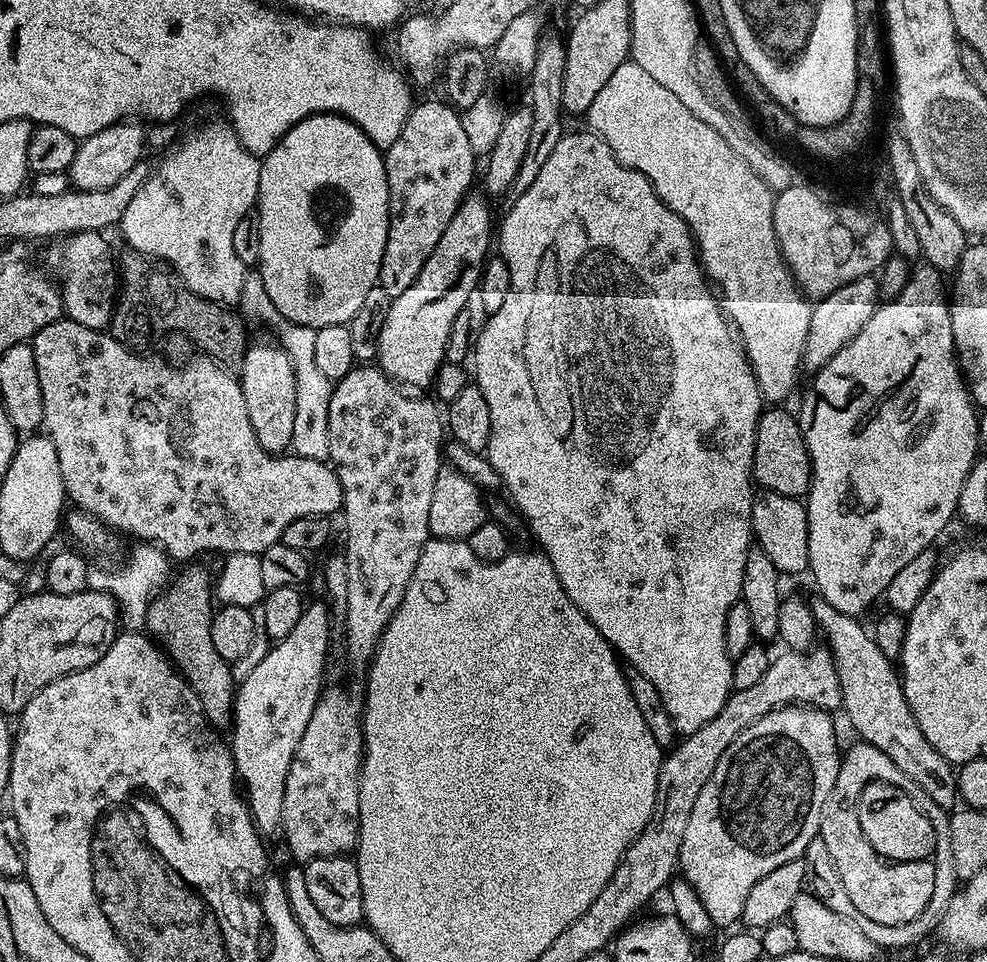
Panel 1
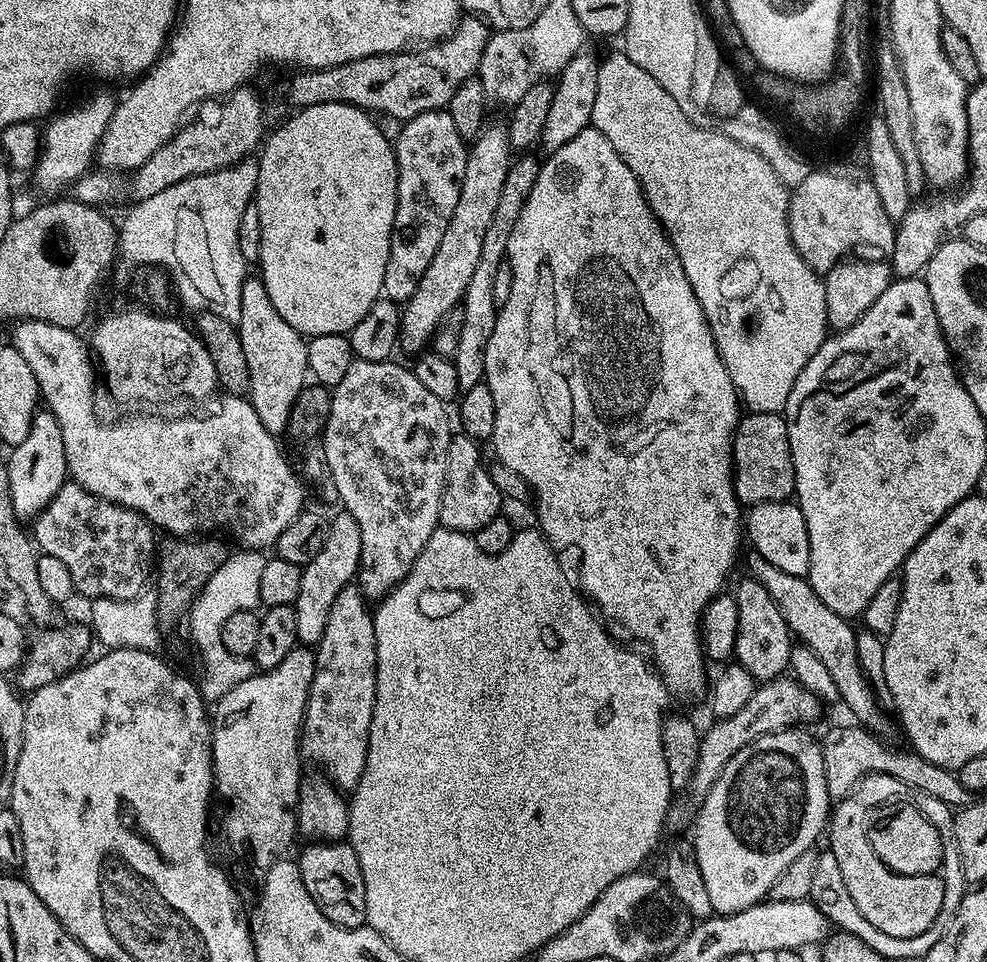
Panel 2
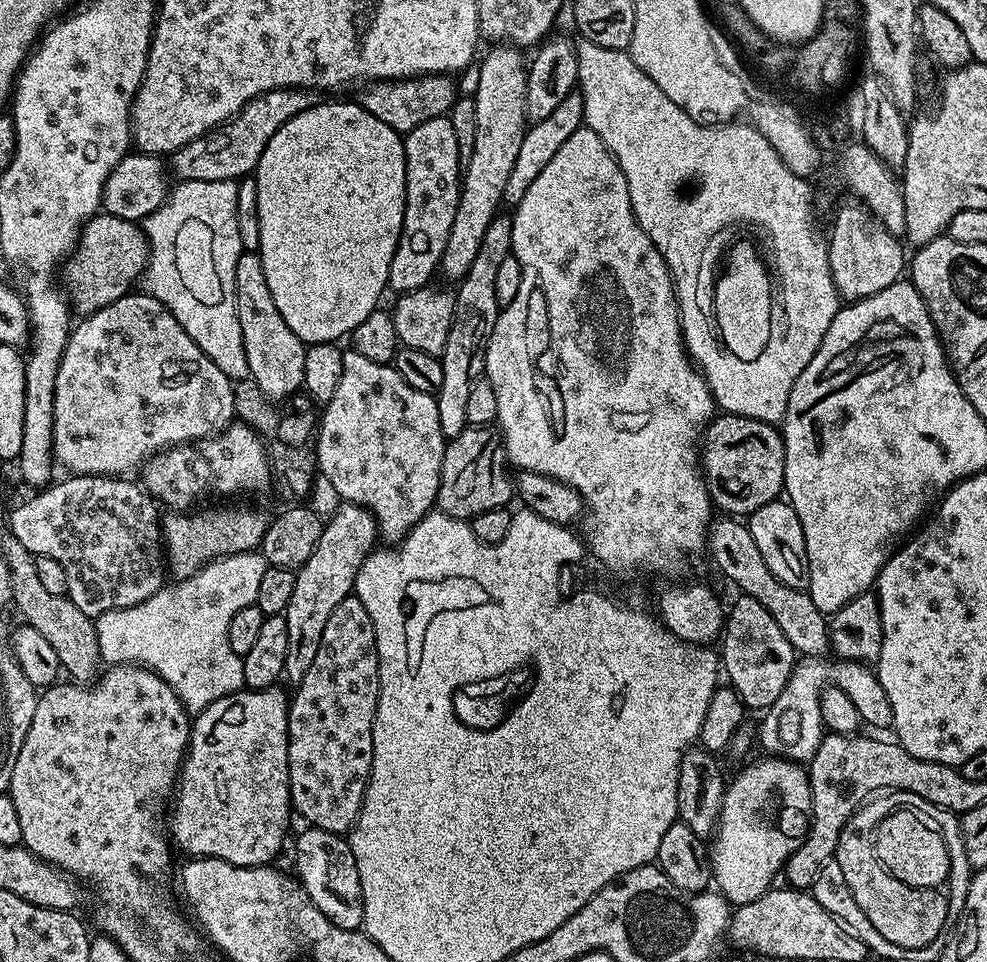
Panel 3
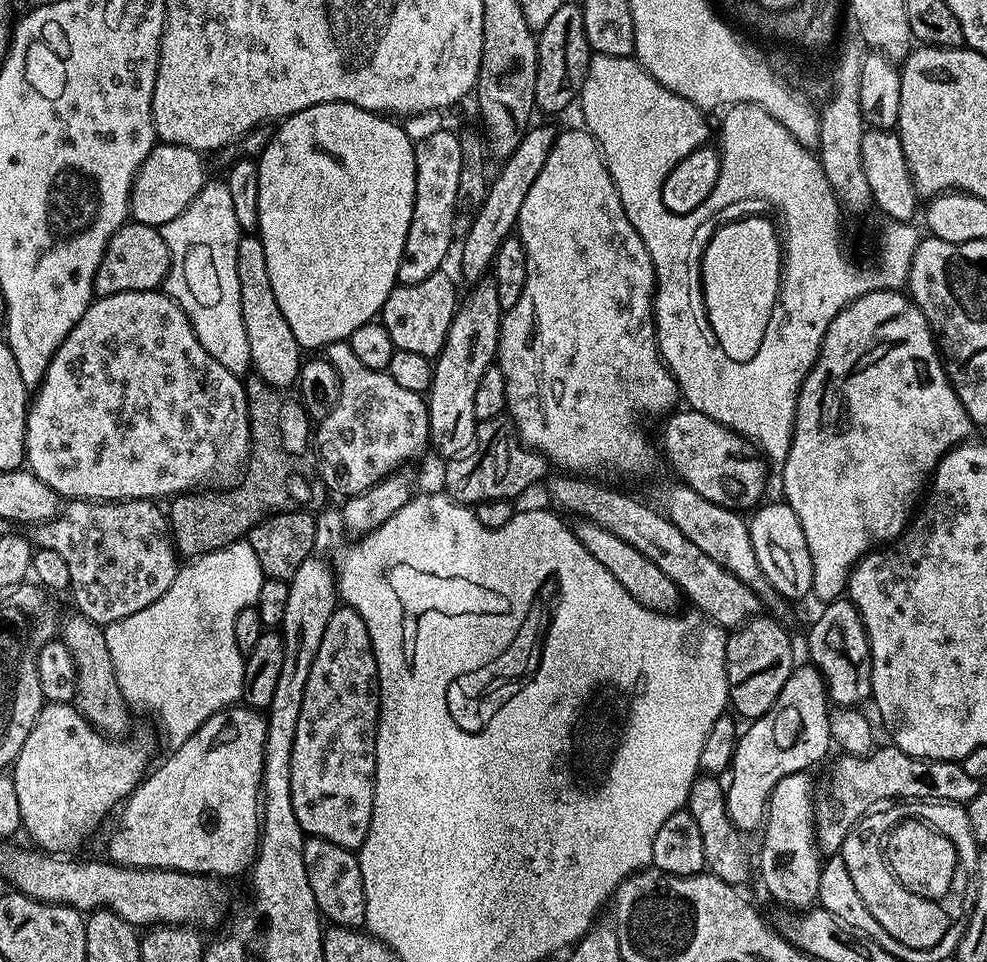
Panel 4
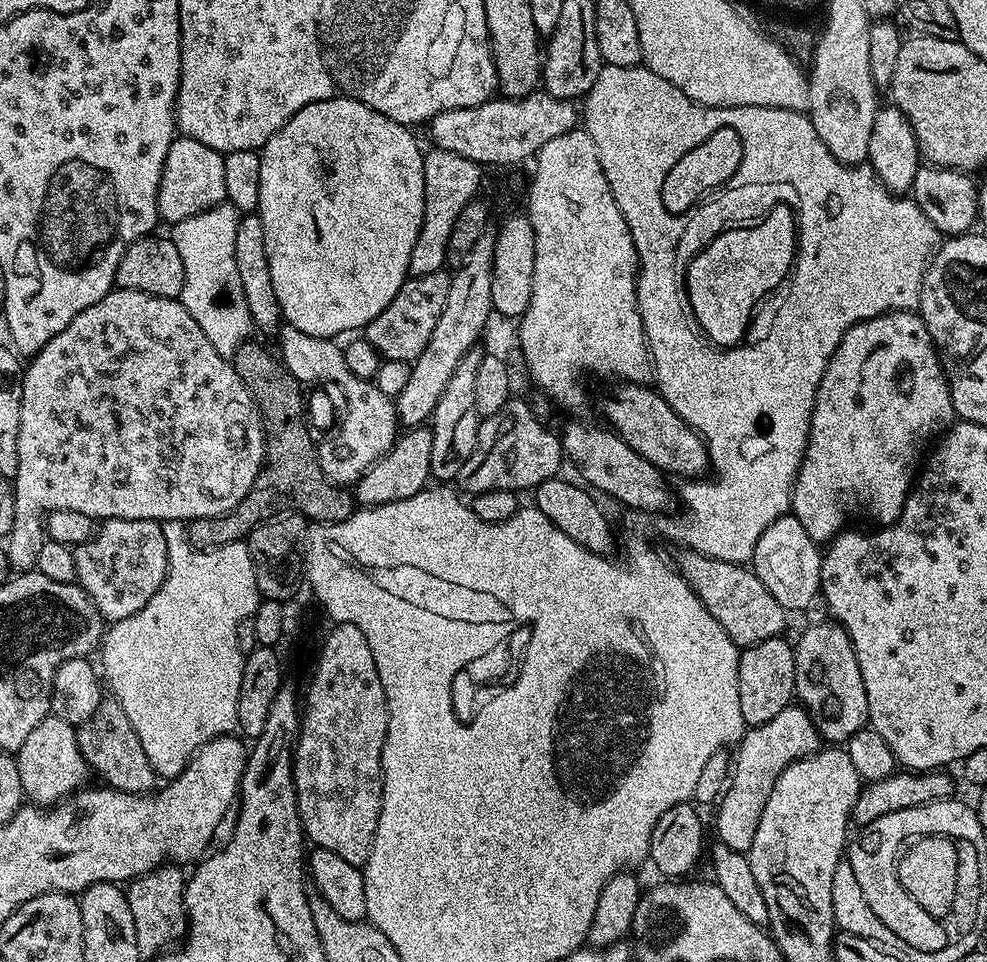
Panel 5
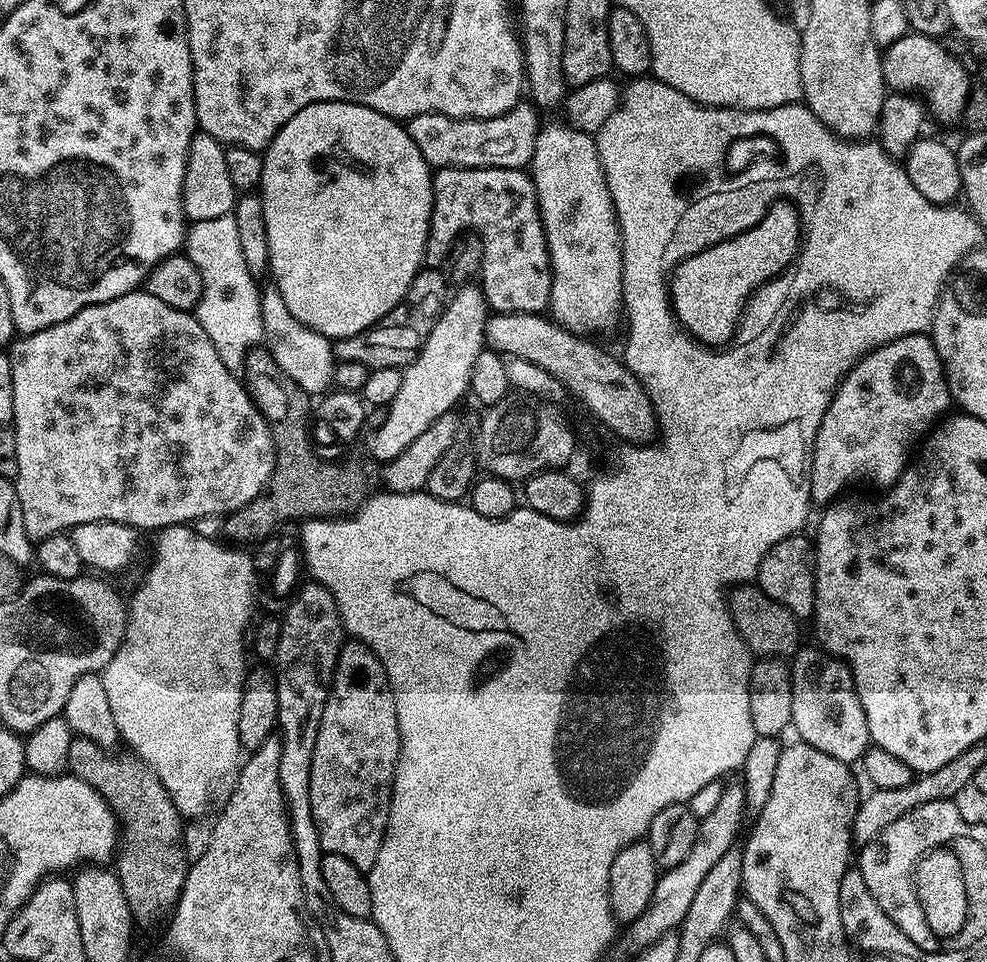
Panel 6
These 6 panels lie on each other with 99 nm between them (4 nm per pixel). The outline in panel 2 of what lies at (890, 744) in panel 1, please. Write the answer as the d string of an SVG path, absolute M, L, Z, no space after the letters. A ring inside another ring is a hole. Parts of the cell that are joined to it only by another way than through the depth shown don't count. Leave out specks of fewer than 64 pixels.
M758 555L749 556L748 568L752 571L749 573L755 580L762 582L766 590L770 590L774 602L778 602L778 610L782 610L782 618L786 618L788 631L793 637L822 660L822 664L829 670L830 677L838 688L842 704L857 716L855 719L861 725L879 730L878 728L884 724L884 716L880 713L880 704L876 701L875 694L872 693L873 685L869 683L859 664L857 629L852 629L848 625L851 623L845 617L834 614L834 610L830 610L830 606L826 606L826 602L822 602L822 598L814 594L811 584L805 577L786 574L786 570L778 570L778 566L770 566L770 562L766 562Z

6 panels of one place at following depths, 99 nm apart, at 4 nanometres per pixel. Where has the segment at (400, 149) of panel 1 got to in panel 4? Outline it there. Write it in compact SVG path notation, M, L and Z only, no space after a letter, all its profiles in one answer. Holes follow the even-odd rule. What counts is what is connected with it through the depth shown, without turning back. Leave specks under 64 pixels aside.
M440 128L425 140L417 139L416 145L416 193L414 194L414 218L410 218L410 230L406 234L406 246L402 250L402 262L398 262L397 281L412 284L441 271L450 243L450 225L456 209L458 170L460 169L460 138L454 131Z

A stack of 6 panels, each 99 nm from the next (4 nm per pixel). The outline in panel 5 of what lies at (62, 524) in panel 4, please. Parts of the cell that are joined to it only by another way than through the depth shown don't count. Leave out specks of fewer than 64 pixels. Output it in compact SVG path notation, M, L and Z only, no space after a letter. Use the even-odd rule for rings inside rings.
M114 518L103 521L86 542L75 545L76 579L105 621L115 622L138 614L168 573L168 543L159 520Z

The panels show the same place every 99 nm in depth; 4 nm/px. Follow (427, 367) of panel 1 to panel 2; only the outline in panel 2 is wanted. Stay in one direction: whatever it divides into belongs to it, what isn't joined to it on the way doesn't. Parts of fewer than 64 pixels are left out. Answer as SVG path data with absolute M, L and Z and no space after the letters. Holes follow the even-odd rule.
M489 123L471 141L466 158L466 174L462 174L462 188L450 224L442 235L434 258L418 282L418 290L414 290L414 294L403 305L398 339L401 349L405 348L411 354L425 351L440 321L463 301L466 286L470 286L470 277L474 275L478 258L482 255L482 241L490 226L490 217L494 215L498 197L502 195L502 182L506 182L508 167L513 159L514 150L508 142L508 130L503 123Z

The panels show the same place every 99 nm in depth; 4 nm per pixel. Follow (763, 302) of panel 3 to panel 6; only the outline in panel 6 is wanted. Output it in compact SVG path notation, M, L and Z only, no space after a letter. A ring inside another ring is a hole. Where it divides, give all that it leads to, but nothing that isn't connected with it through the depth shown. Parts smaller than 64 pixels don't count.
M781 198L768 205L768 209L764 211L764 217L752 228L747 228L746 231L731 236L729 240L718 242L698 254L685 258L676 265L670 277L672 311L676 313L676 319L679 320L681 328L701 345L727 345L740 326L740 318L748 306L748 299L763 284L768 283L769 280L775 280L797 259L801 244L800 210L791 200Z

